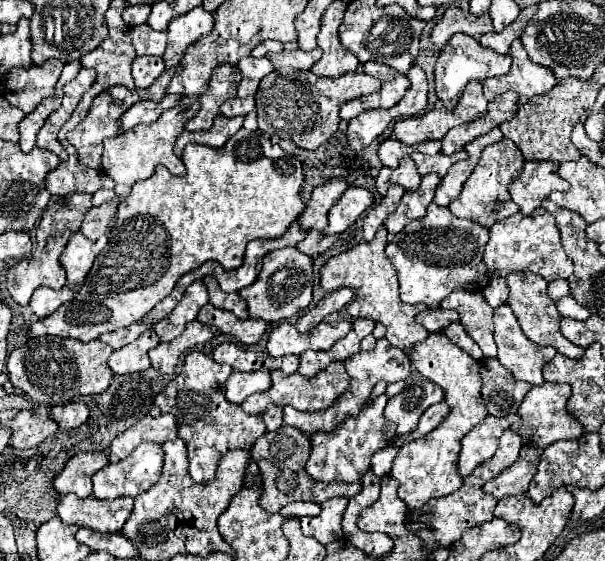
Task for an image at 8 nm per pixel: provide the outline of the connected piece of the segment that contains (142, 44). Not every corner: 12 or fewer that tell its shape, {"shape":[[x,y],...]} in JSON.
{"shape":[[146,23],[132,29],[138,55],[164,55],[166,33]]}

